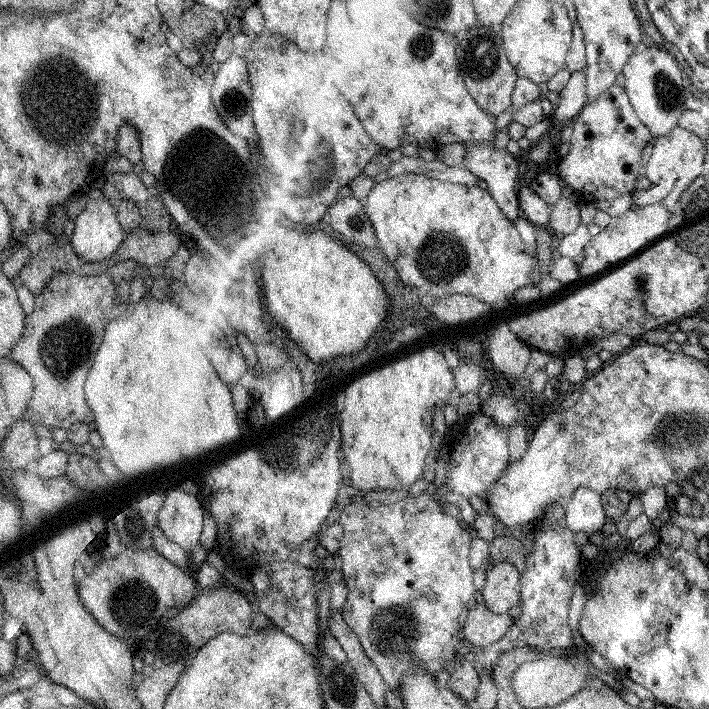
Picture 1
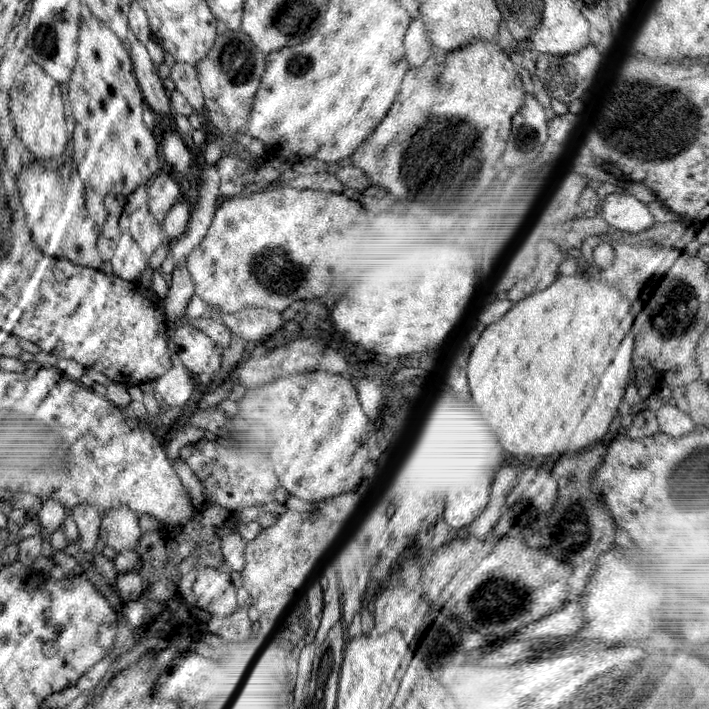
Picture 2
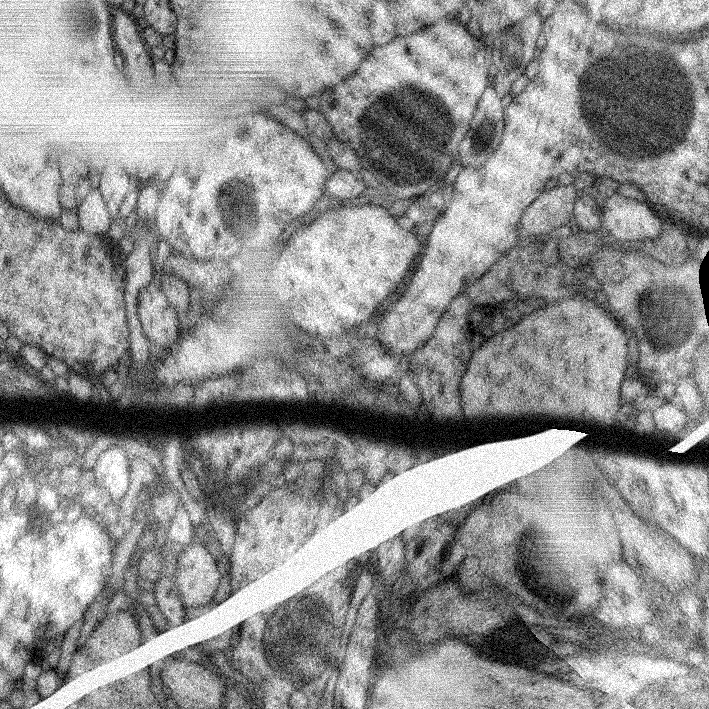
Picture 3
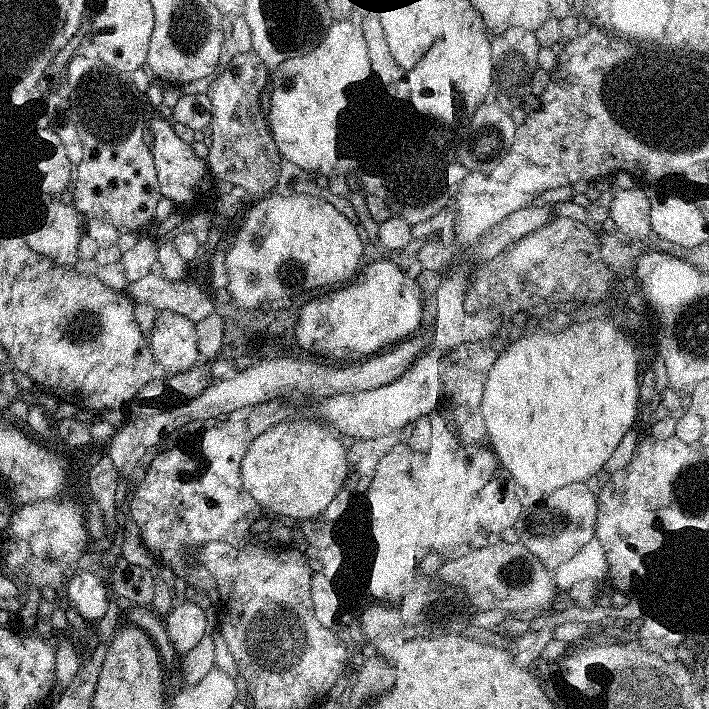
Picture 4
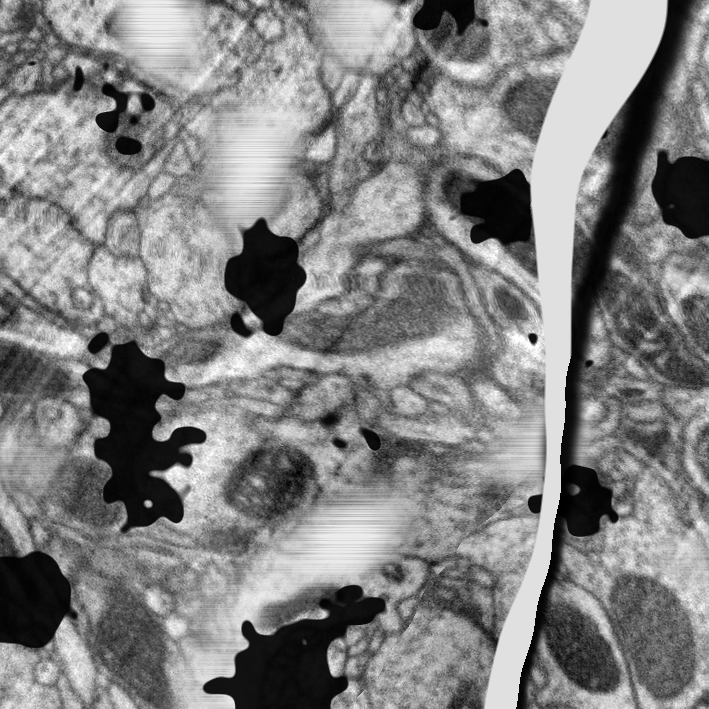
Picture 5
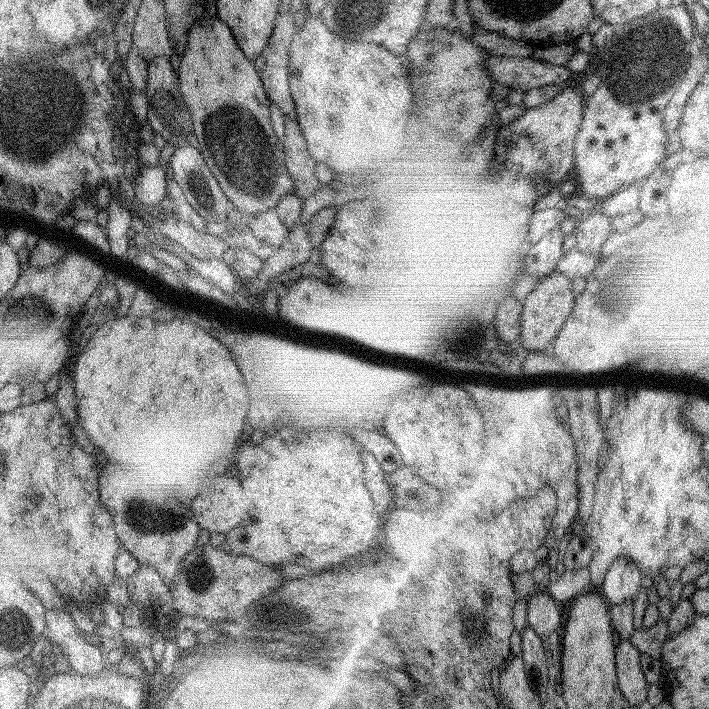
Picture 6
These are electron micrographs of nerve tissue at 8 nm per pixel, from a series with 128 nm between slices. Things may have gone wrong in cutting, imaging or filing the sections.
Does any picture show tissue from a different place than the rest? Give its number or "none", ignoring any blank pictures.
5

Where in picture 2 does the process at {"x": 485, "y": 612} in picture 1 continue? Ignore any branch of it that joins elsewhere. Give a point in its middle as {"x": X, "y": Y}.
{"x": 235, "y": 629}

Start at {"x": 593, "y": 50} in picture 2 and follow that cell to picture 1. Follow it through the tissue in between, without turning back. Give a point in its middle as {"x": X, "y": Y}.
{"x": 191, "y": 22}

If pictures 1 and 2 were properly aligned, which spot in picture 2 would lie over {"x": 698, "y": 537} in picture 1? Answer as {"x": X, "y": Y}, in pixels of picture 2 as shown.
{"x": 4, "y": 544}

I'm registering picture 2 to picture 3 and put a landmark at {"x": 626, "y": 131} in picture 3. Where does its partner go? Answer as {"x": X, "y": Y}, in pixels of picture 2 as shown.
{"x": 636, "y": 143}

